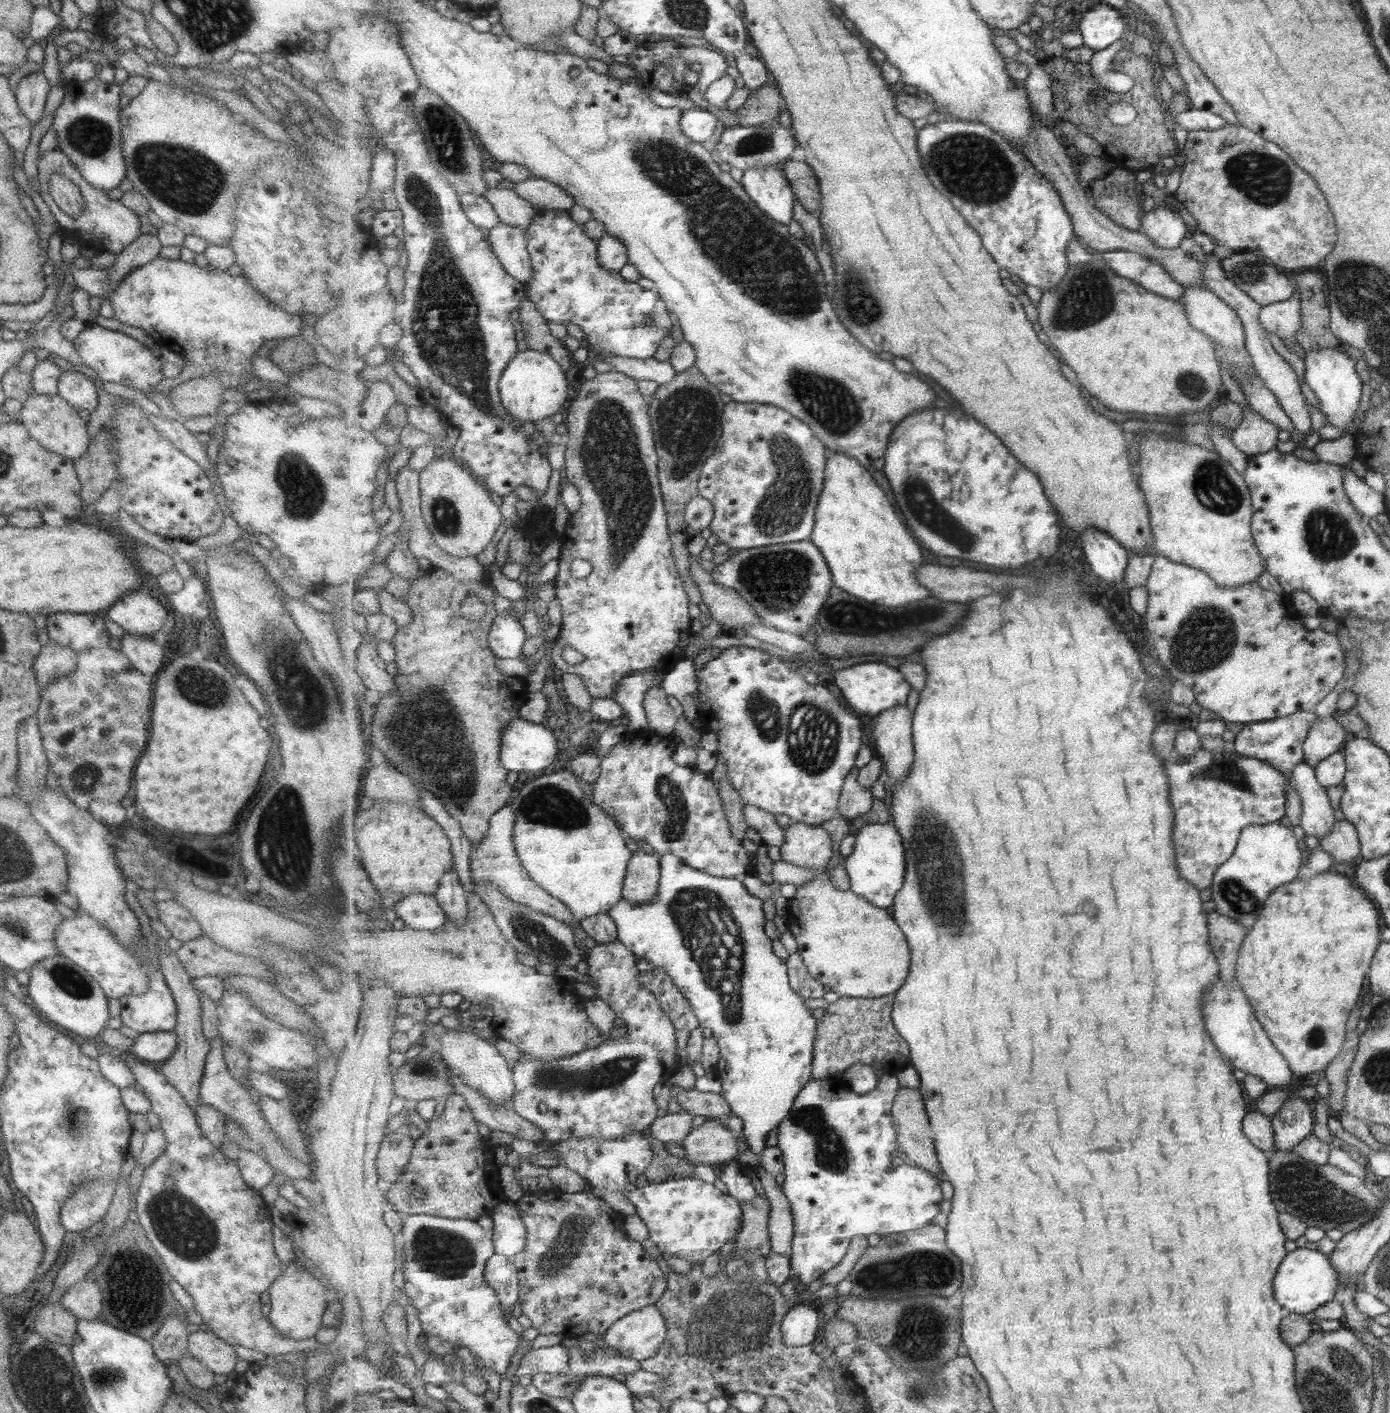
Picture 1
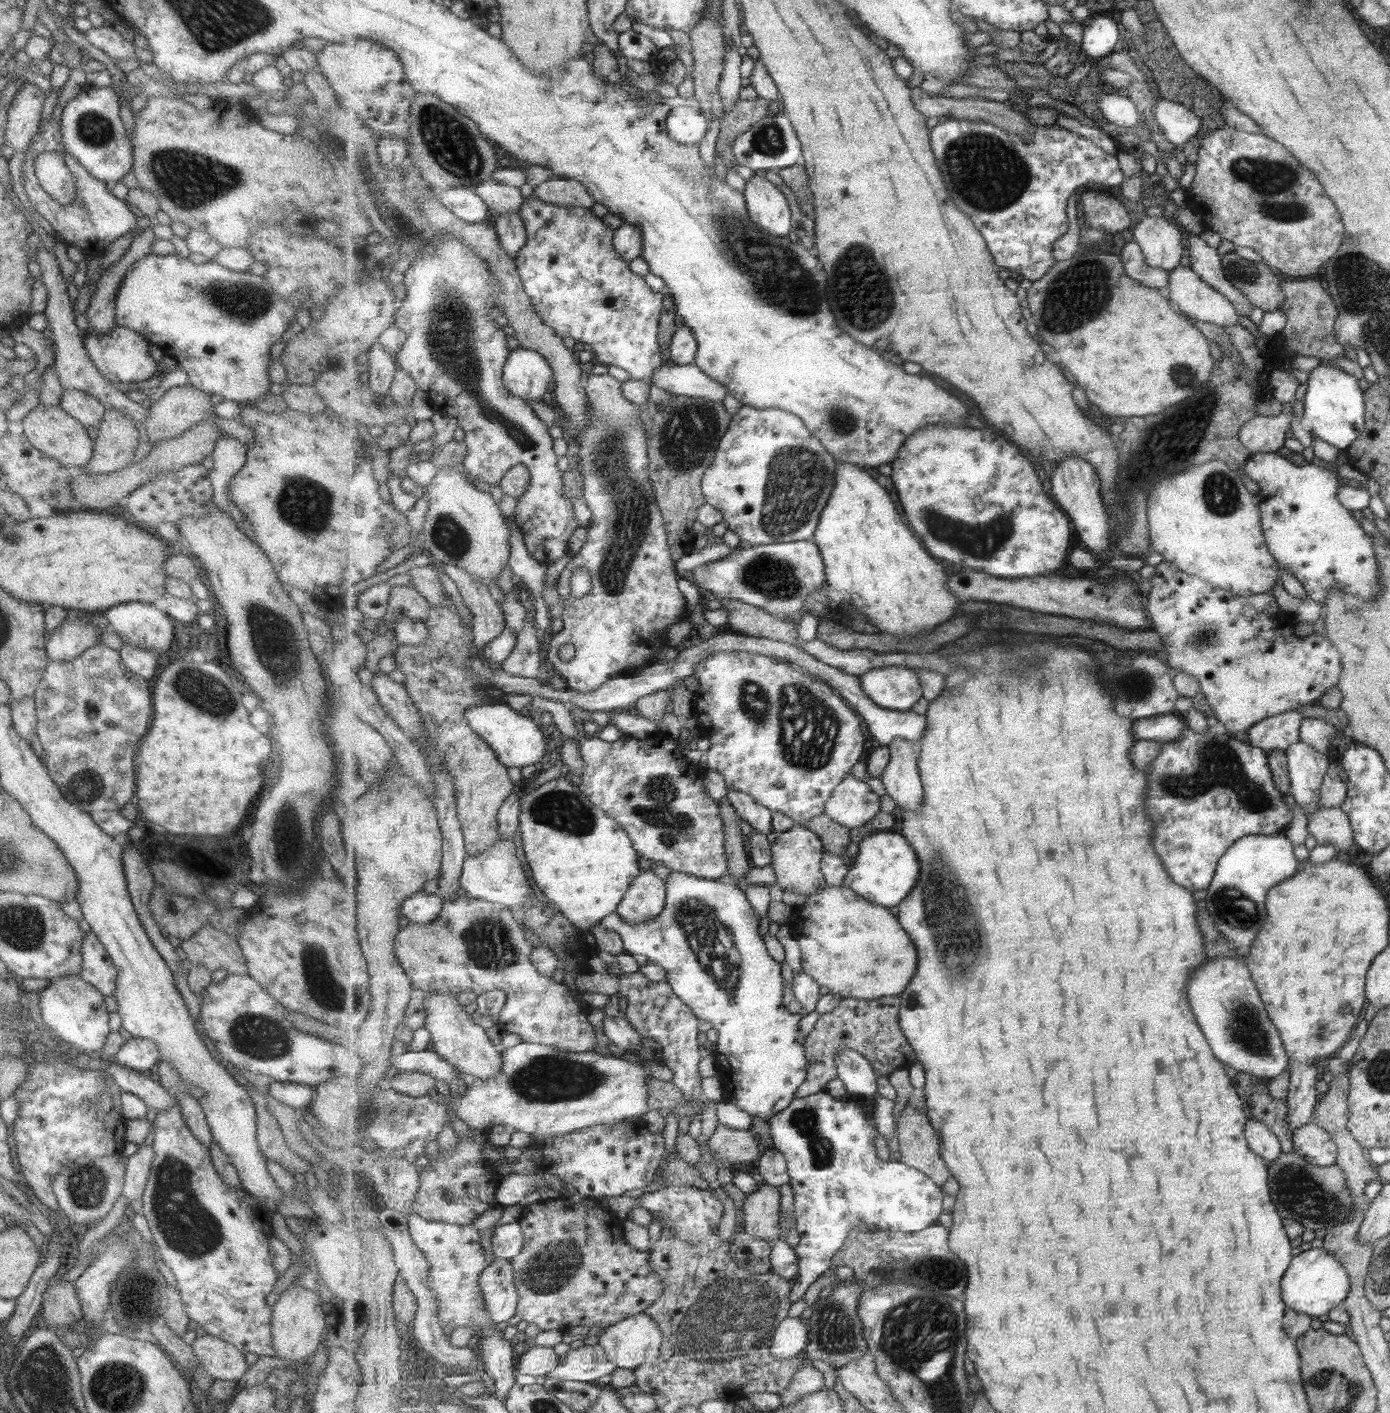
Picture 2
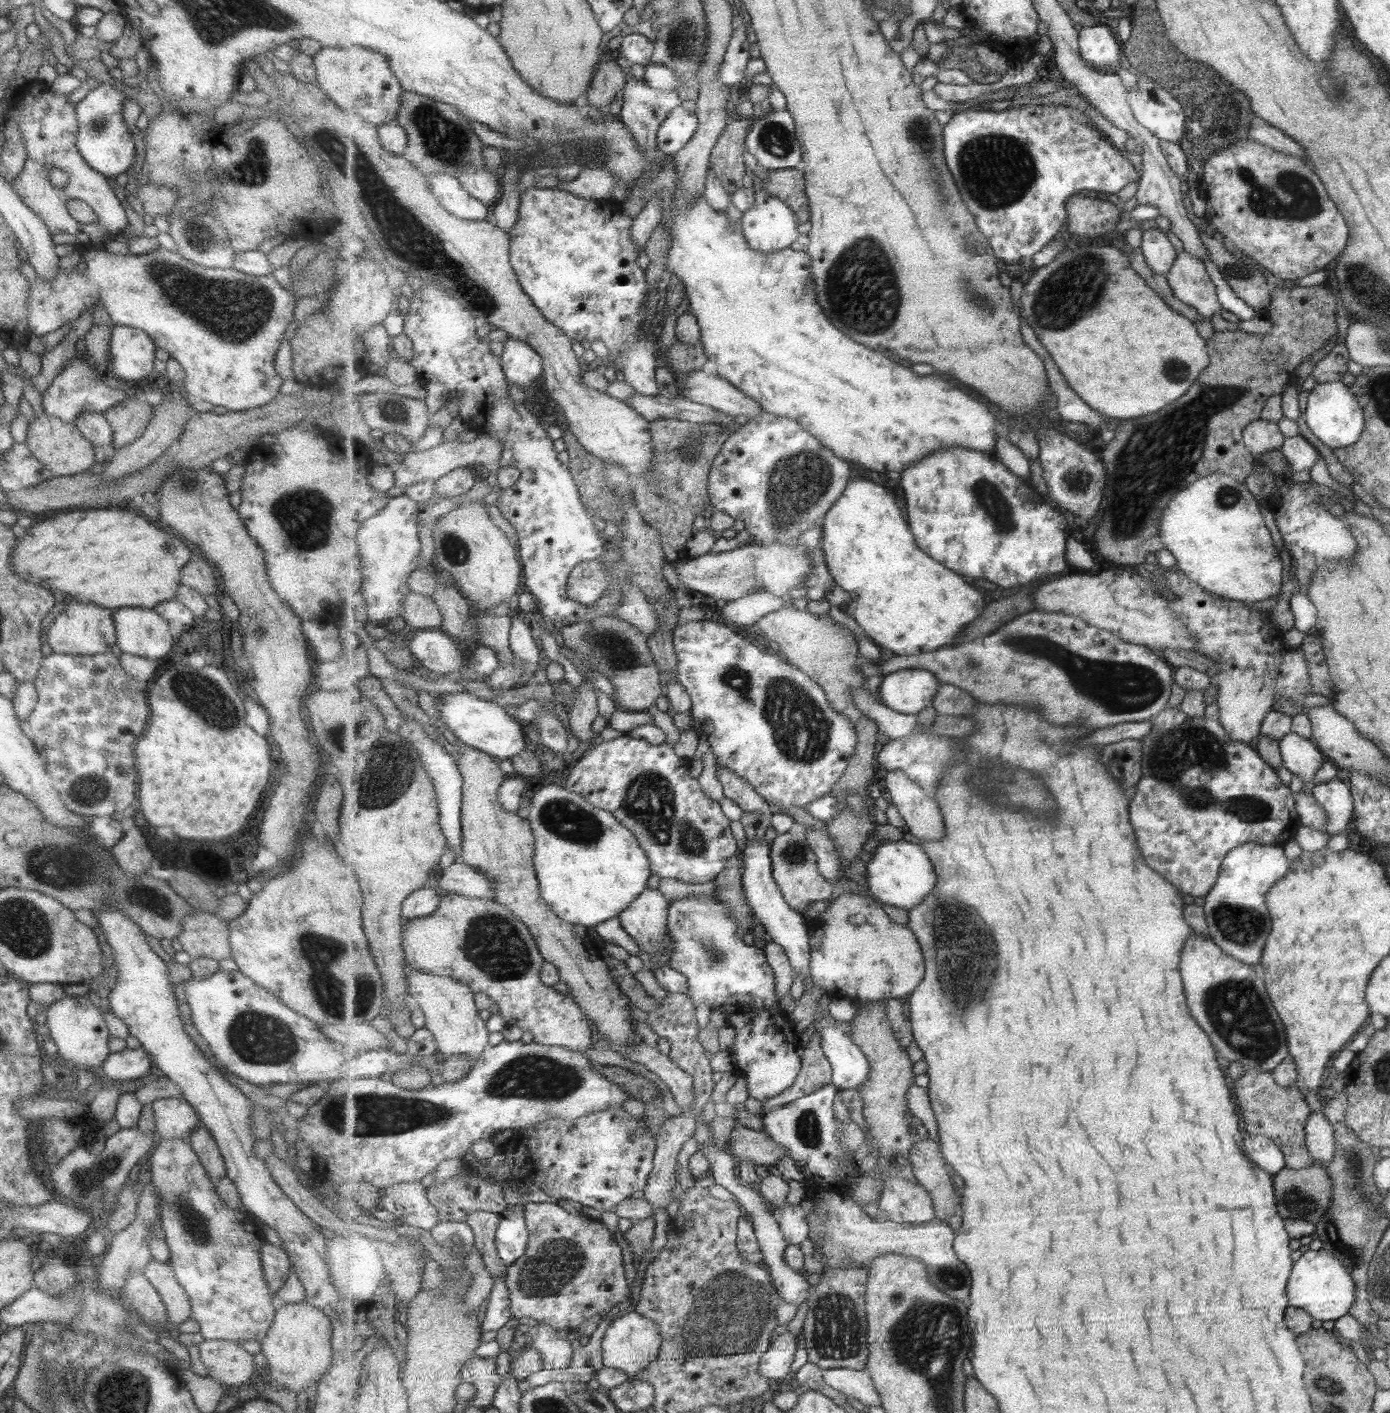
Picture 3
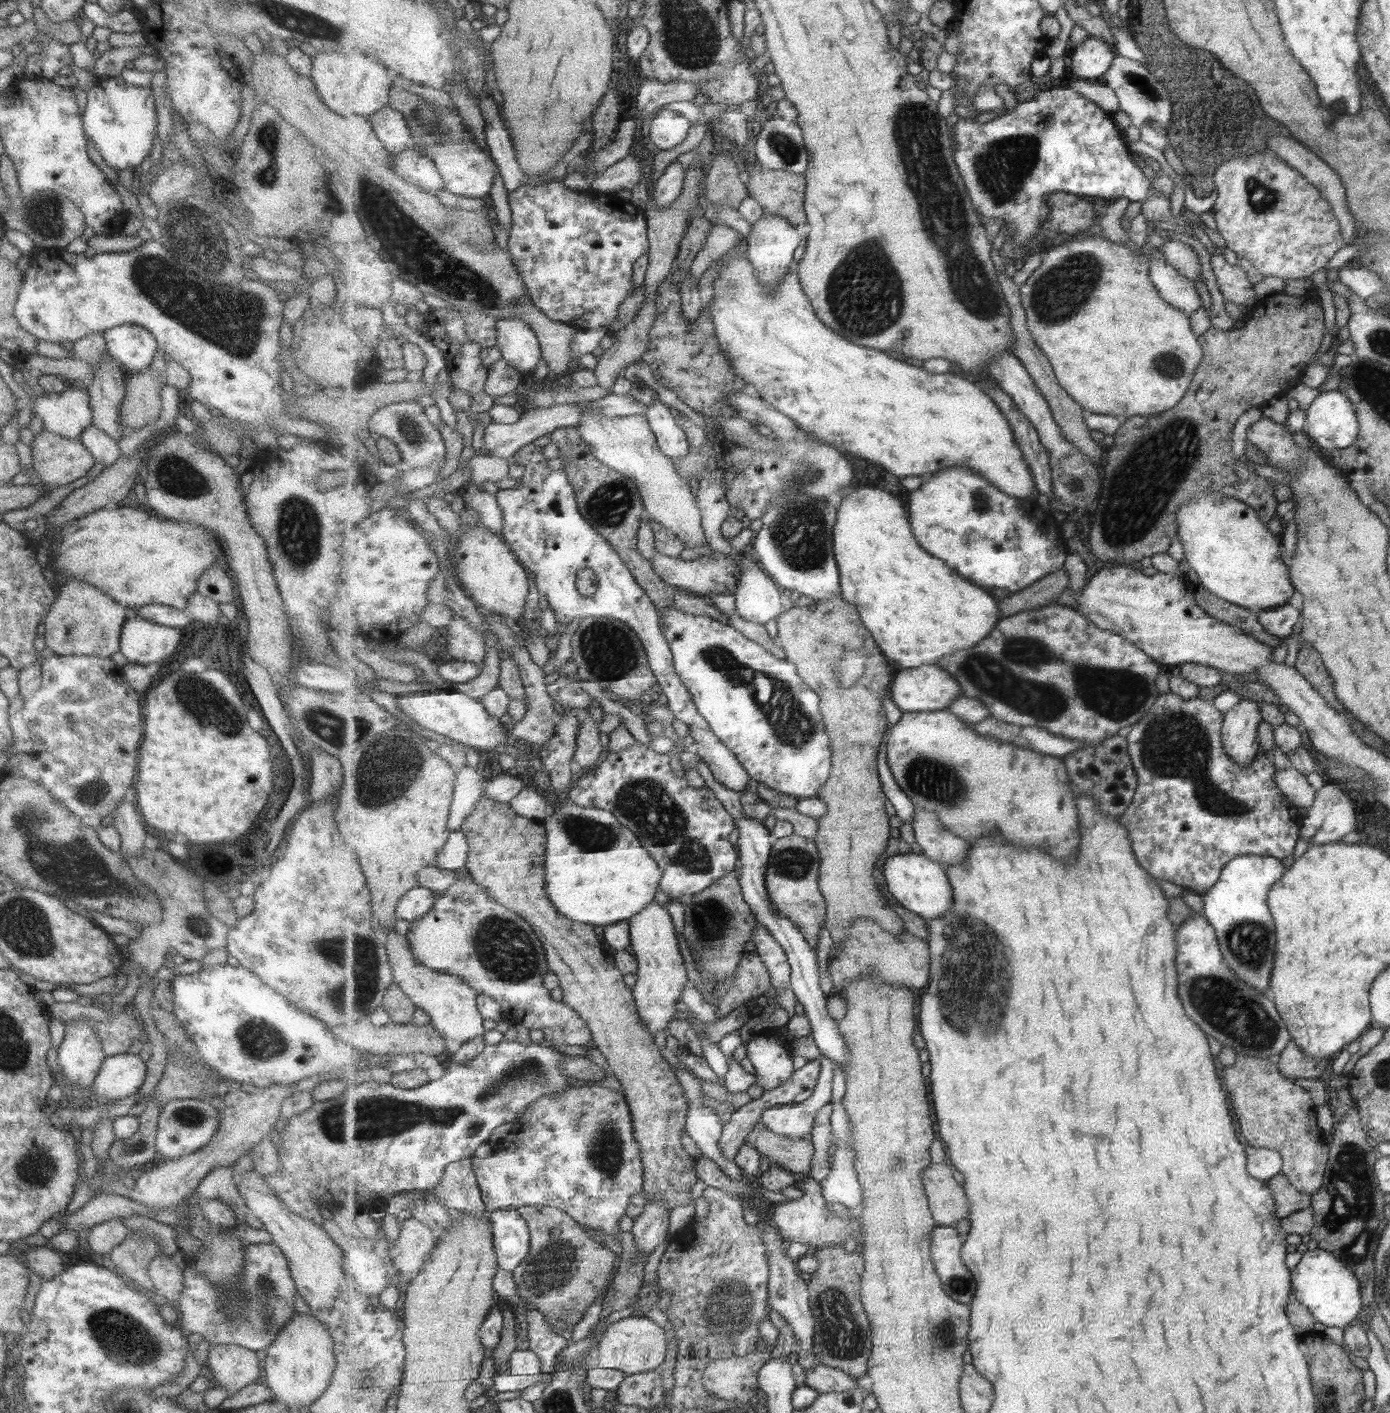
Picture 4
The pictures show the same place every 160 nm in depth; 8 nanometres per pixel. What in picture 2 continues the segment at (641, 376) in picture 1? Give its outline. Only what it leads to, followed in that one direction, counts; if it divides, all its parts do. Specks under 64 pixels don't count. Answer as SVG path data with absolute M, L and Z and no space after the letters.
M665 361L655 369L652 384L673 395L703 397L714 401L722 401L728 394L725 384L713 380L696 363L680 365Z

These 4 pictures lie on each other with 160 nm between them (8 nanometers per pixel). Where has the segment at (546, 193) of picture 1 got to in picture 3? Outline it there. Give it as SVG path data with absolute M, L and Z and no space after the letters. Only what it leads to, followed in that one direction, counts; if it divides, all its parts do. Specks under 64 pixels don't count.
M595 167L582 170L574 181L561 183L561 190L566 190L585 200L609 199L616 188L615 177L604 168Z

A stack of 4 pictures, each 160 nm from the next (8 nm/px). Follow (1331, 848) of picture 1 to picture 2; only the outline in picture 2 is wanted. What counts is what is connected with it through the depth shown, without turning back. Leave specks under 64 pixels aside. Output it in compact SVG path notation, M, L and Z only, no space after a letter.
M1320 807L1307 818L1307 830L1317 845L1332 844L1337 851L1354 850L1352 828L1340 807Z

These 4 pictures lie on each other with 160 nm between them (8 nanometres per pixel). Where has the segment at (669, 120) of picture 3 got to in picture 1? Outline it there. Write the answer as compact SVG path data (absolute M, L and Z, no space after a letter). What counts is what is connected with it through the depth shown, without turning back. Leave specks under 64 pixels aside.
M694 107L684 111L684 115L681 116L681 124L684 133L691 140L707 144L719 126L719 120L715 114L706 109Z

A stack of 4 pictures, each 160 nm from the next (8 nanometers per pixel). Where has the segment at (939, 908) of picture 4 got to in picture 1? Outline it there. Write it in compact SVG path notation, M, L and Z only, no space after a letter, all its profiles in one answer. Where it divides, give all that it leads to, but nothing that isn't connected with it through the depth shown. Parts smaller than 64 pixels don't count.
M868 824L858 830L853 852L845 860L853 892L879 908L894 907L896 894L905 882L907 872L904 840L895 824Z

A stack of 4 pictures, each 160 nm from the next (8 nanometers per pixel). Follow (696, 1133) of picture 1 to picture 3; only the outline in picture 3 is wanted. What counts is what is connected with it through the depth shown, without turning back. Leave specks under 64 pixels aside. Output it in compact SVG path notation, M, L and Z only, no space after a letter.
M740 1124L732 1129L727 1148L738 1162L752 1160L766 1167L776 1166L783 1155L789 1156L787 1149L765 1130L757 1131Z

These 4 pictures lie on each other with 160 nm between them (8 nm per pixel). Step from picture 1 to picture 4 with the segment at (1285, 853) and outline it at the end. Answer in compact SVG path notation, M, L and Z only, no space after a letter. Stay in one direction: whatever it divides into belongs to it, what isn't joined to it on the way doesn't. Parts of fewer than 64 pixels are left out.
M1241 855L1224 864L1216 883L1201 895L1203 917L1215 931L1225 964L1233 976L1247 982L1259 992L1267 988L1269 970L1273 964L1273 922L1269 916L1267 892L1283 874L1283 866L1277 857Z

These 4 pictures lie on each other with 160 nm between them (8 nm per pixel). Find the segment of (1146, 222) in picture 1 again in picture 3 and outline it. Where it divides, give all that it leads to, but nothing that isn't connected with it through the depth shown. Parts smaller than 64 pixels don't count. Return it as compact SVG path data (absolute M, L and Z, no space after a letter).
M1152 226L1150 229L1145 227L1140 247L1143 249L1149 268L1155 274L1164 276L1176 257L1175 250L1169 243L1166 233L1161 232L1156 226Z

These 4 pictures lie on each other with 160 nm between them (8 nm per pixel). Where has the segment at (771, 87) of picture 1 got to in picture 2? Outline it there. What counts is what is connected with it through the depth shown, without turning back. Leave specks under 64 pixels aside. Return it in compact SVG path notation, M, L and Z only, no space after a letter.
M763 98L740 101L735 105L733 112L725 115L721 121L721 129L715 147L727 168L735 168L736 165L739 165L736 164L736 158L732 151L735 139L740 134L751 130L755 123L761 122L767 115L771 114L769 102Z

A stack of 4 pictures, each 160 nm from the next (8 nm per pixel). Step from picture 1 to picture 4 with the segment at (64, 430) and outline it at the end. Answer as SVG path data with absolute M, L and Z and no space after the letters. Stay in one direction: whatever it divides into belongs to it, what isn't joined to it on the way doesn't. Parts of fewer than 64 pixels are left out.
M43 432L35 434L31 442L32 466L43 483L52 487L60 487L69 484L77 478L85 476L87 471L95 464L91 454L81 445L79 440L67 440L63 436L57 436L53 432Z

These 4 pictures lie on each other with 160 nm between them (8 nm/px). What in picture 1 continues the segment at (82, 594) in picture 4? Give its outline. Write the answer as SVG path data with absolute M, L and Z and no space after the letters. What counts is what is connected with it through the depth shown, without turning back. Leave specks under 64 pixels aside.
M48 642L34 658L32 669L38 688L43 689L58 676L65 676L73 672L75 652L70 648Z

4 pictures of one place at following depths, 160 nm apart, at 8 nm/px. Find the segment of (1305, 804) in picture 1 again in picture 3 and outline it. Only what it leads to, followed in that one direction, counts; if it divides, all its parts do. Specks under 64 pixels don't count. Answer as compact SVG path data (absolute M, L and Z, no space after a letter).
M1289 731L1281 740L1278 740L1282 766L1292 776L1297 776L1302 784L1307 784L1315 778L1315 772L1319 770L1323 762L1323 754L1311 741L1297 736Z

